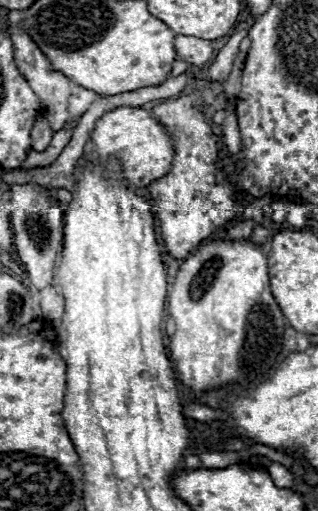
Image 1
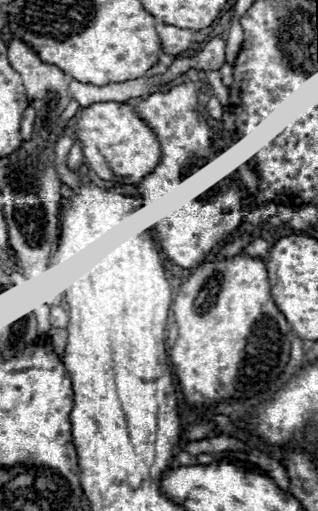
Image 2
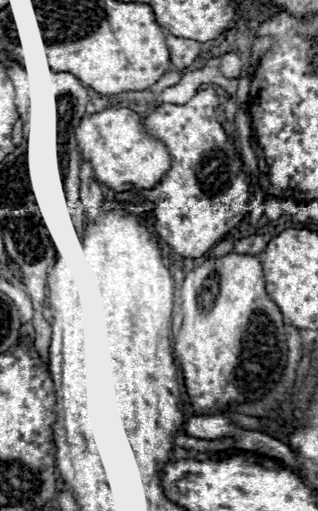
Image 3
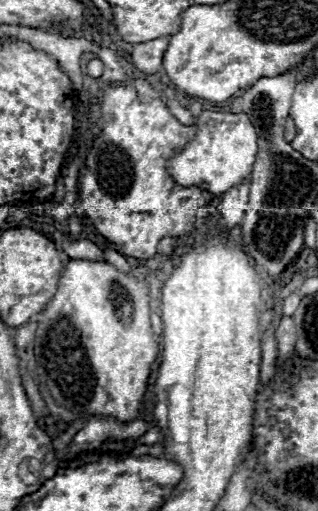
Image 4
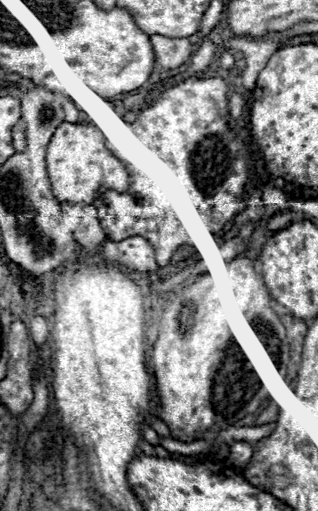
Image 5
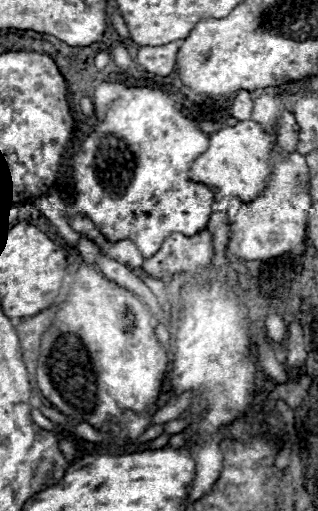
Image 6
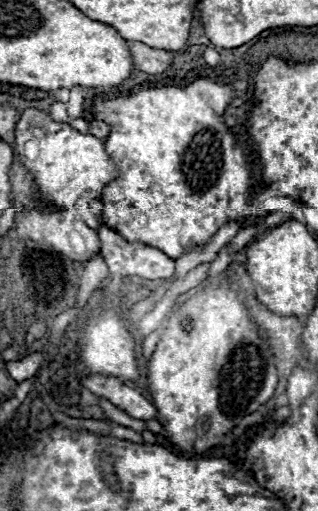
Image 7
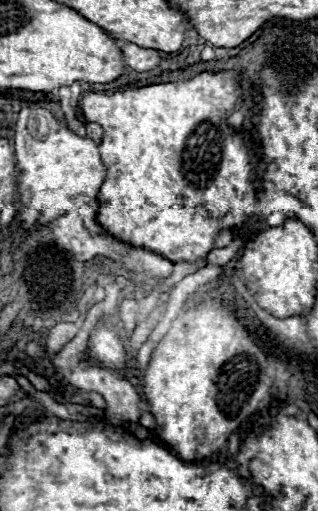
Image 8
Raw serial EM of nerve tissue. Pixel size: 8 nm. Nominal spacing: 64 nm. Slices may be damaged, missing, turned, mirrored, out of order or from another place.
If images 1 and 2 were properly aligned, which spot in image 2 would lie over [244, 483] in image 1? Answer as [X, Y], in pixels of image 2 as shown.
[246, 486]

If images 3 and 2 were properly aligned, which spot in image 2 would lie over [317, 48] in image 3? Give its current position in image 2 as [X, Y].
[299, 38]

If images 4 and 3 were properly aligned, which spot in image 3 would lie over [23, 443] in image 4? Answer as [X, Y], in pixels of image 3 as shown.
[315, 440]

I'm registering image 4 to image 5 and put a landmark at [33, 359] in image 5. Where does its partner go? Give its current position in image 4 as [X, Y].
[276, 353]

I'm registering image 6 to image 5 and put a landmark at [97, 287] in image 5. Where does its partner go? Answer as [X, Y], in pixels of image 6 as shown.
[212, 281]

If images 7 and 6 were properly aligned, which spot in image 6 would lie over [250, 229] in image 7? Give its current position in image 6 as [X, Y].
[67, 229]

